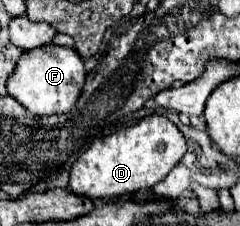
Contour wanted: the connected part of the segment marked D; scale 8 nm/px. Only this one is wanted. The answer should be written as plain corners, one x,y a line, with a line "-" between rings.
145,116
135,126
119,128
103,140
95,140
71,166
69,190
87,198
115,198
149,190
173,170
185,152
187,140
169,118

